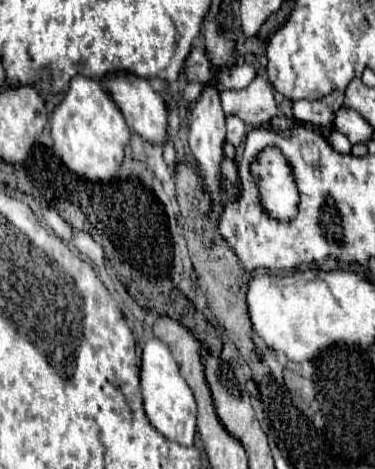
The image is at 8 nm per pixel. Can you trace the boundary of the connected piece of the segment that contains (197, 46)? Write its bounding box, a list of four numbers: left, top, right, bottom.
[184,35,210,83]

